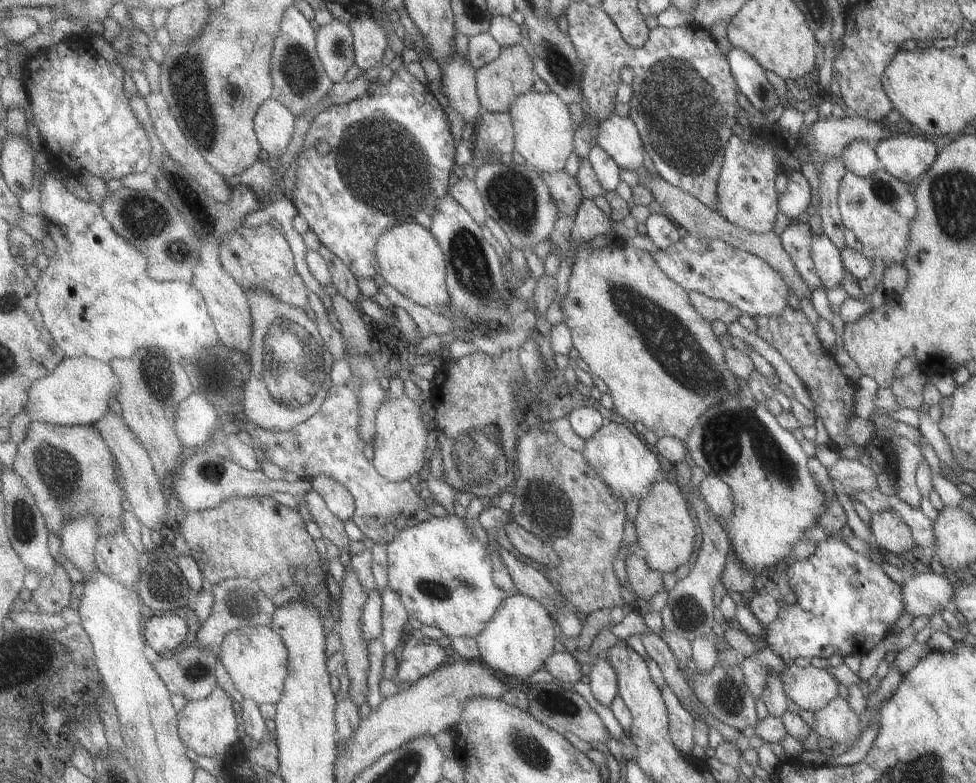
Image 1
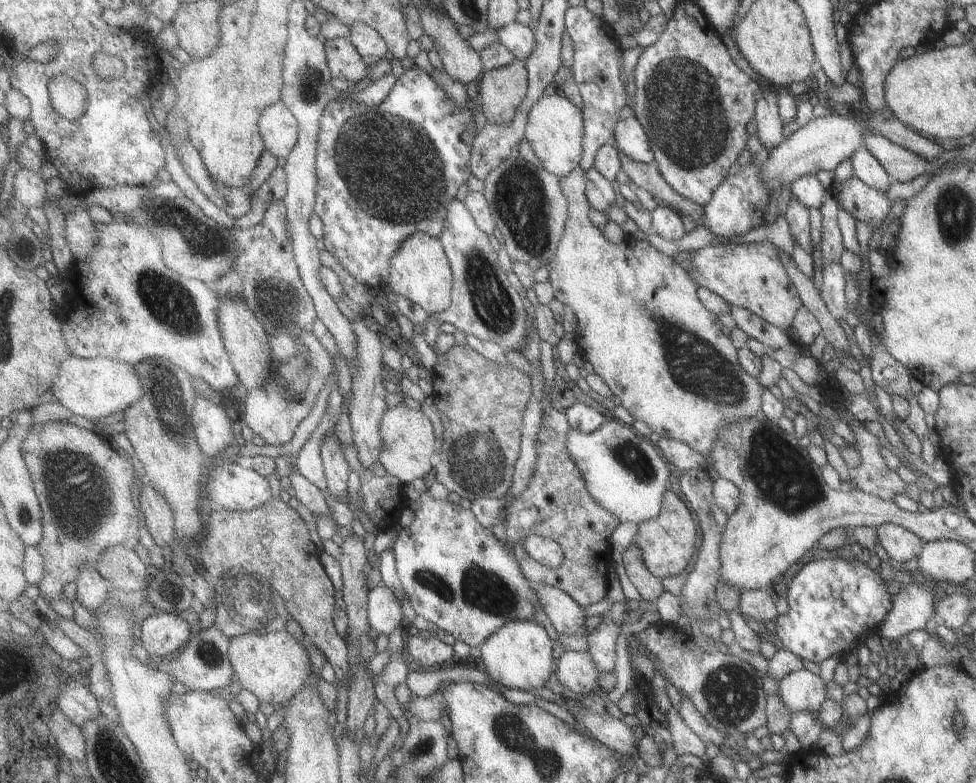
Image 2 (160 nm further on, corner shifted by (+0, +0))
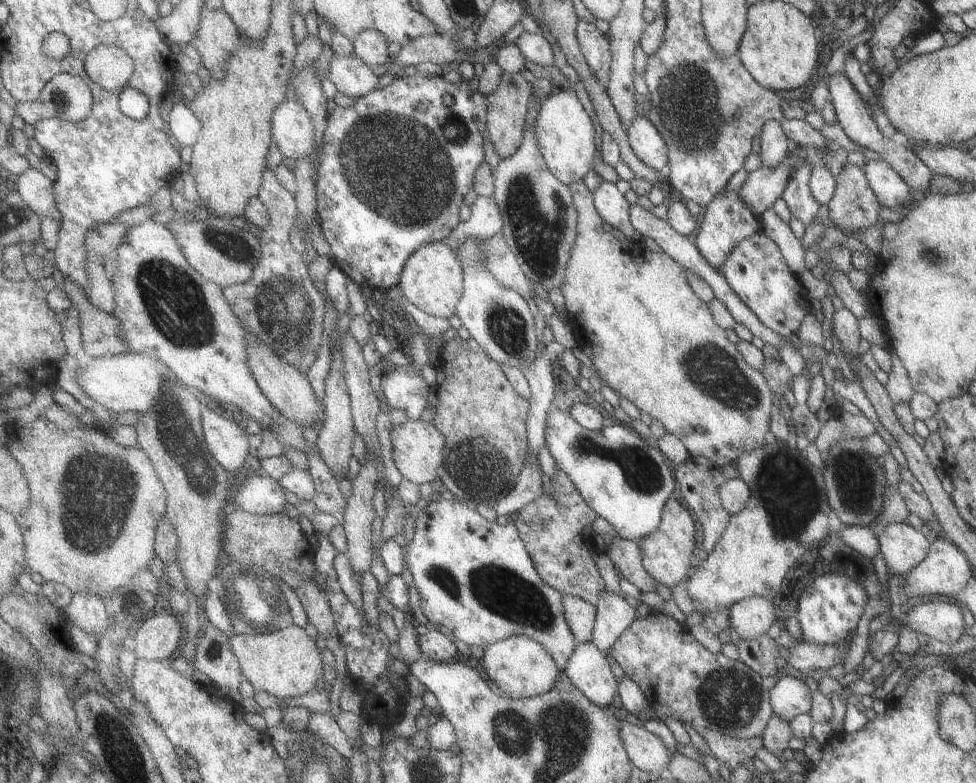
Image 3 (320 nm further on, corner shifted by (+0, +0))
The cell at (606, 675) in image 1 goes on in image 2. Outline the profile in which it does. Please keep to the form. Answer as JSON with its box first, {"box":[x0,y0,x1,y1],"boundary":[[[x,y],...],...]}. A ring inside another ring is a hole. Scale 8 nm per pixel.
{"box":[586,620,620,674],"boundary":[[[603,620],[597,628],[587,634],[586,654],[599,674],[612,673],[614,669],[614,646],[620,634],[620,625]]]}

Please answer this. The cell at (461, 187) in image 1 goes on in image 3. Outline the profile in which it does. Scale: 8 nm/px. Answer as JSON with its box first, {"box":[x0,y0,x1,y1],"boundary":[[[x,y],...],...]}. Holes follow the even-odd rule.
{"box":[444,196,502,251],"boundary":[[[477,196],[470,210],[470,217],[461,222],[444,240],[455,251],[469,237],[479,239],[492,237],[502,227],[502,218],[492,196]]]}

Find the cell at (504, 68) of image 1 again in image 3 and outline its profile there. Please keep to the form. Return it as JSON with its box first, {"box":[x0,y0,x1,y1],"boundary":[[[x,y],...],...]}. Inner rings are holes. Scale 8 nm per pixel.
{"box":[488,72,531,159],"boundary":[[[502,72],[497,88],[488,98],[488,130],[491,136],[491,143],[495,154],[502,159],[511,157],[518,149],[519,138],[521,138],[521,126],[523,126],[523,116],[528,110],[527,104],[531,102],[531,84],[525,82],[521,72]]]}

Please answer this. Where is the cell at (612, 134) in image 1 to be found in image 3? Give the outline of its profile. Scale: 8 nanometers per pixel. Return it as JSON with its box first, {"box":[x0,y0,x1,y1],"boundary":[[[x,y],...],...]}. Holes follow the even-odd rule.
{"box":[626,117,667,173],"boundary":[[[635,117],[627,127],[626,137],[633,154],[649,168],[665,173],[667,147],[661,134],[647,117]]]}

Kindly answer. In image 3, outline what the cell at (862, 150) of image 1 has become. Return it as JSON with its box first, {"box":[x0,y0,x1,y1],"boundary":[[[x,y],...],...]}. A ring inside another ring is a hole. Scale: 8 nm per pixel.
{"box":[861,159,910,209],"boundary":[[[869,159],[861,168],[869,188],[883,209],[898,209],[910,202],[910,186],[885,162]]]}

